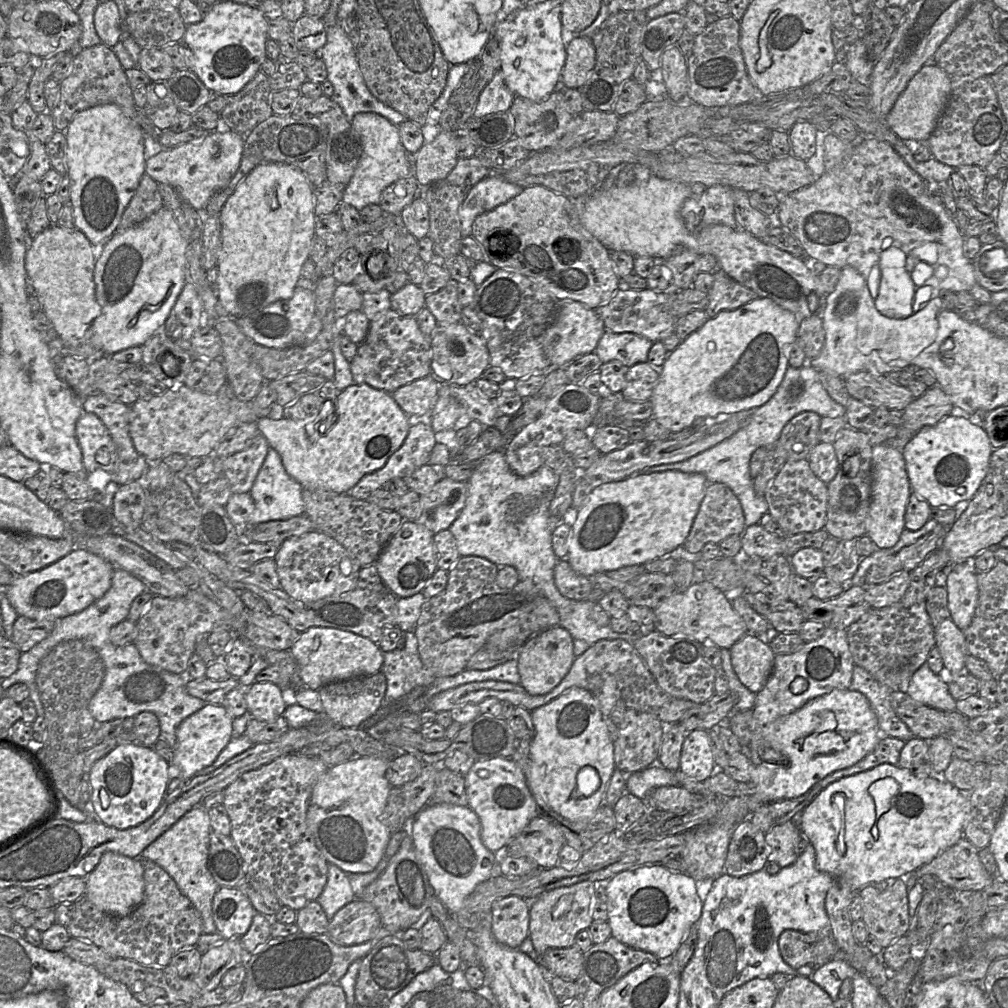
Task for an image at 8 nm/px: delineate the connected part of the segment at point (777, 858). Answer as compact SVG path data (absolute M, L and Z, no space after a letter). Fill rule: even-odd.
M793 819L770 829L765 833L765 841L770 848L768 861L777 863L781 868L792 865L798 858L798 855L796 854L796 846L799 842L799 838L800 829Z

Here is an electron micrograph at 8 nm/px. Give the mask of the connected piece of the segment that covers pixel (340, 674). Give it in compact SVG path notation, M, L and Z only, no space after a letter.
M329 627L308 628L289 651L298 665L302 685L313 690L334 681L375 674L381 671L384 663L378 643L350 631Z

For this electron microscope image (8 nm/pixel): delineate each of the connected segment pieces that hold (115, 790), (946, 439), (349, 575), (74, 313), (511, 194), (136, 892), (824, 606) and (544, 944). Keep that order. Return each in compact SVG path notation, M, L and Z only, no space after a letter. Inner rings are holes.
M121 744L93 765L89 781L91 801L100 820L107 826L125 830L148 820L164 800L169 764L151 747Z
M948 415L936 424L917 431L901 452L911 490L931 507L952 507L958 513L967 506L980 487L988 469L992 448L981 426L974 425L968 418Z
M310 531L284 540L274 559L281 588L293 599L303 602L317 601L354 589L362 568L346 548L319 531Z
M53 224L29 239L25 258L27 277L41 303L41 311L62 339L82 337L101 313L95 296L95 264L91 242L76 227L68 229Z
M492 173L476 183L459 208L461 235L472 235L472 225L477 216L508 202L522 192L523 188Z
M105 852L95 869L86 877L85 895L99 910L115 917L126 917L142 903L144 887L144 867L140 858L130 858L114 852Z
M845 586L845 591L830 600L808 599L802 606L805 621L816 621L827 627L847 630L871 608L866 600L866 592L859 586Z
M586 880L571 886L547 891L539 895L530 908L529 935L536 952L542 956L549 948L569 948L575 946L580 931L589 929L595 896L594 881Z

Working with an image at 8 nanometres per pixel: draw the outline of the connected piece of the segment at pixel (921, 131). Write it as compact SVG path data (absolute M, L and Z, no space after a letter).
M935 63L925 64L909 81L885 118L886 125L904 142L926 142L947 104L951 77Z

